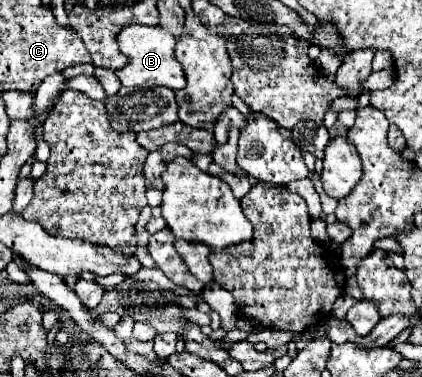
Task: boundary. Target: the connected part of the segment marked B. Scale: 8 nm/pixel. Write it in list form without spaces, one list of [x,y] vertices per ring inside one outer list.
[[[130,24],[124,26],[116,34],[116,42],[120,46],[120,52],[128,56],[128,64],[124,68],[116,70],[116,76],[120,78],[122,86],[168,86],[172,90],[184,88],[184,72],[174,56],[176,38],[170,32],[164,32],[158,26],[146,26],[146,24]]]

